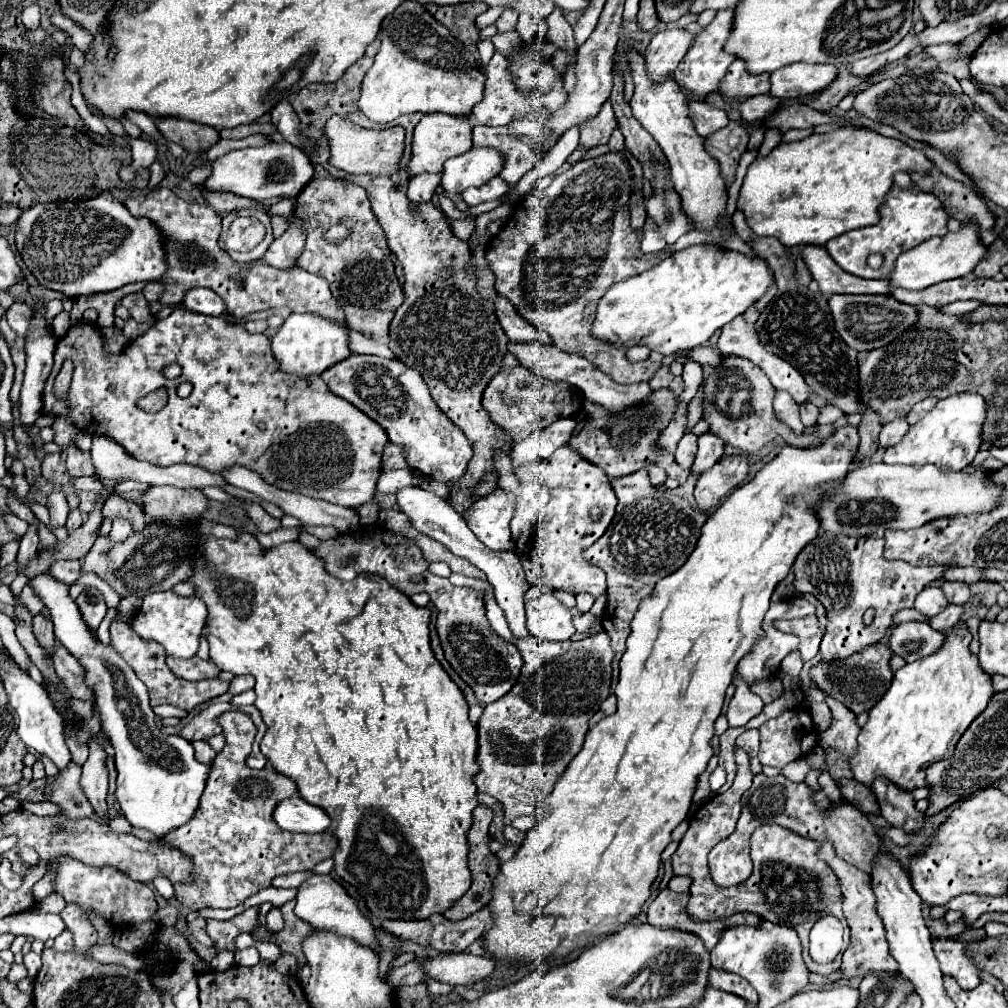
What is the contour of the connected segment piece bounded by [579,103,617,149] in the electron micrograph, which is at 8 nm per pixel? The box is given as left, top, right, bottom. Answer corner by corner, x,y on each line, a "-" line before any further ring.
605,103
605,107
601,107
599,115
595,119
591,119
589,123
585,123
585,127
581,127
579,147
591,149
597,145
605,145
615,127
617,127
617,121
613,115
613,107
611,107
611,103

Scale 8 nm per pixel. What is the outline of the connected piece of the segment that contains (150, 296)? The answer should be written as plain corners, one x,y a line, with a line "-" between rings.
151,281
151,283
147,283
145,285
145,289
143,289
143,295
145,295
145,299
149,301
149,303
153,303
153,301
157,301
159,299
159,293
163,291
163,285
161,283
157,283
157,281

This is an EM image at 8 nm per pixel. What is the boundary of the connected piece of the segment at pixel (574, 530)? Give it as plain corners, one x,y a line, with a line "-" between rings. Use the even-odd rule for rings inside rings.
565,445
557,449
555,455
551,455
549,459
519,467
517,477
521,481
539,479
551,493
551,501
545,515
545,527
543,523
539,525
539,539
531,553
527,555
527,561
523,563
523,571
527,575
529,585
561,589
571,595
579,593
591,593
593,597
603,595
607,591
605,571
587,563
583,559
583,551
605,533
613,519
613,505
617,505
617,497
613,495
607,475
599,467
589,465
589,461
581,459
577,451
-
591,505
605,505
605,515
599,521
589,519

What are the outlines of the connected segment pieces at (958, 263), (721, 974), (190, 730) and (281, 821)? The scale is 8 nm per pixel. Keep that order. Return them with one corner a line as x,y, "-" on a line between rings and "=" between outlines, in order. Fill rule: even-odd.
963,223
961,231
957,233
947,233
945,237
933,237
897,257
897,263
887,277
889,287
901,287
901,289
911,289
911,291
921,291
927,289
935,283
947,281
947,279
957,279
973,271
973,267
985,257
987,247
981,245
977,239
977,225
975,223
=
713,969
713,971
709,971
709,985
715,987
715,989
721,989
721,991
739,995
753,1005
757,1003
757,991
745,979
741,979
739,975
731,975
731,973
=
209,701
199,713
193,715
193,719
179,729
175,735
187,739
187,741
199,741
199,739
209,739
211,735
222,733
220,725
217,725
217,717
225,711
231,711
231,703
221,703
221,701
=
297,795
277,803
273,819
283,831
291,833
323,833
331,823
329,815
325,815
321,807
313,807

